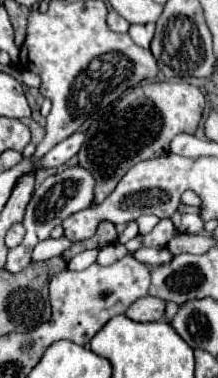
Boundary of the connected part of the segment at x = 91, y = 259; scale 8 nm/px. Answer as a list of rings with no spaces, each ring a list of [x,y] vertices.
[[[87,249],[79,255],[75,255],[71,261],[69,261],[69,269],[73,271],[81,271],[81,269],[87,269],[91,263],[95,263],[95,257],[97,257],[99,249]]]

